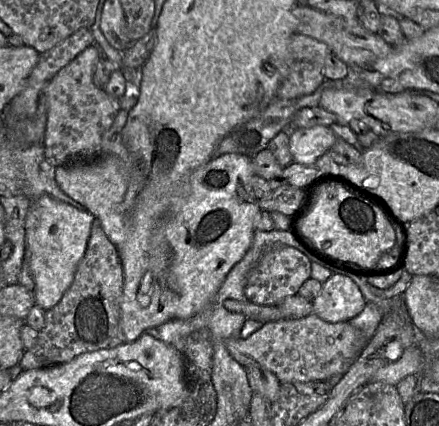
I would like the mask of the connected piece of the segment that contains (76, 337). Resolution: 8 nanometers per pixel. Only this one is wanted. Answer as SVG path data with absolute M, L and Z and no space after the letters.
M95 218L91 225L86 252L74 280L62 299L45 312L45 325L39 331L36 345L24 350L19 367L32 370L59 365L75 357L125 343L120 323L120 298L124 273L115 246L108 239L101 223Z

